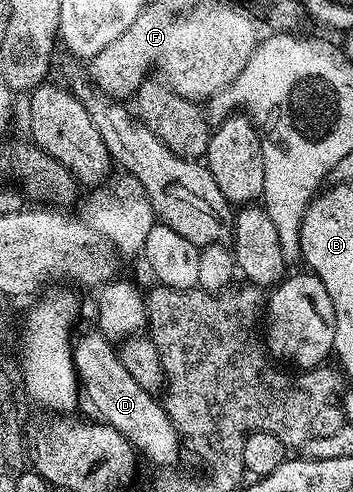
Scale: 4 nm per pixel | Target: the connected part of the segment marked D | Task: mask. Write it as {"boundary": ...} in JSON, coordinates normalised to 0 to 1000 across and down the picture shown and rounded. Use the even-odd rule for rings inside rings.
{"boundary":[[[261,667],[238,681],[212,689],[204,705],[204,730],[215,742],[215,760],[227,770],[235,807],[249,809],[255,823],[272,831],[269,848],[286,858],[297,858],[312,870],[323,870],[334,878],[346,878],[346,886],[357,886],[357,894],[368,894],[368,902],[385,909],[399,925],[408,923],[433,939],[436,945],[453,947],[442,951],[487,951],[499,937],[510,931],[510,915],[516,917],[516,900],[510,896],[510,880],[493,870],[487,850],[479,848],[476,835],[465,831],[450,815],[436,811],[433,795],[399,789],[380,774],[380,764],[368,764],[368,756],[357,756],[357,746],[346,742],[331,705],[306,693],[306,685],[289,677],[280,667]]]}

